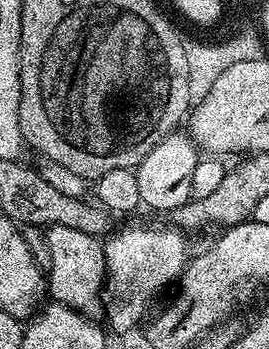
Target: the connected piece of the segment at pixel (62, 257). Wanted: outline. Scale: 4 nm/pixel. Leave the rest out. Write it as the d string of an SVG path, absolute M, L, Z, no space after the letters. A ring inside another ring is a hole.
M48 226L45 233L49 244L49 264L45 270L45 281L49 287L50 297L56 302L81 312L86 318L98 319L105 306L107 261L103 251L104 243L99 238L89 236L89 232L77 232L77 228Z

